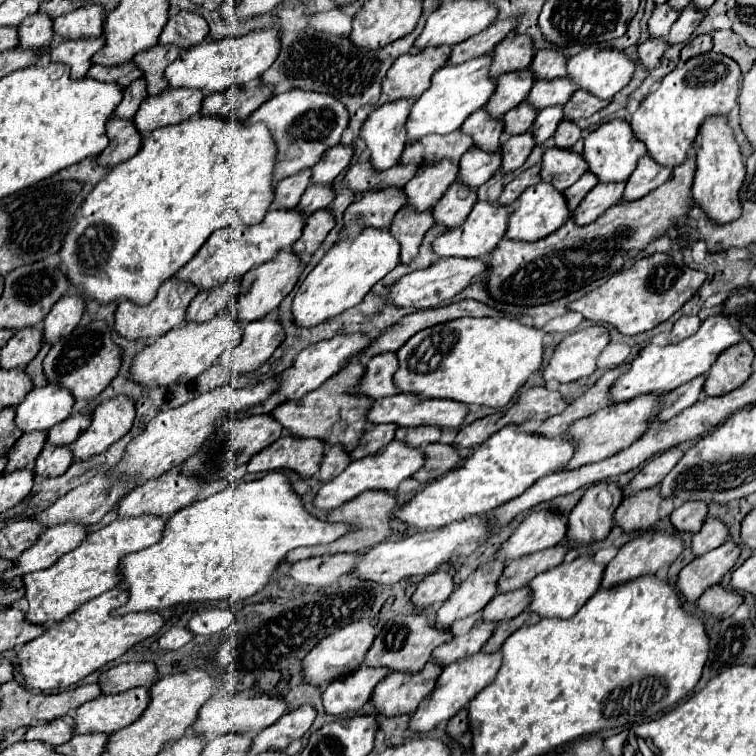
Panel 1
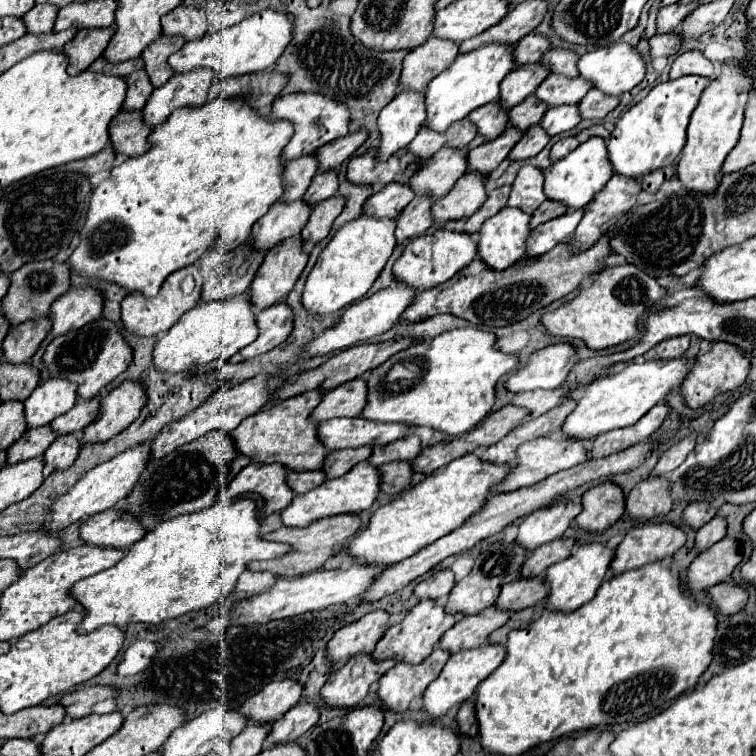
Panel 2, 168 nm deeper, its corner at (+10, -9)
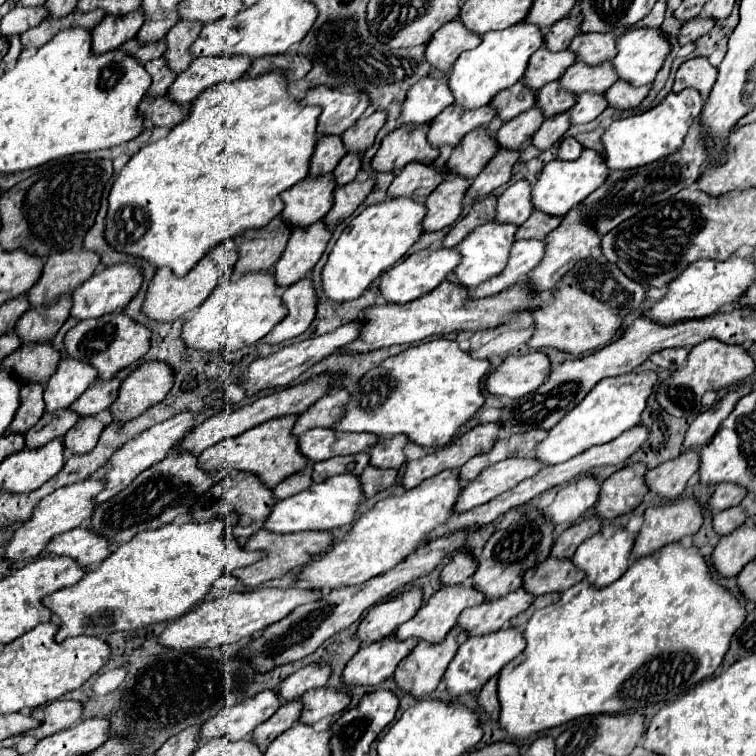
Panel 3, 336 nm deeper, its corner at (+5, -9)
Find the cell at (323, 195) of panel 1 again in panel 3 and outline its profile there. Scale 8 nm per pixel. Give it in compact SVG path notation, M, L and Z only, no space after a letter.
M347 152L347 156L337 164L337 168L333 172L337 186L343 186L343 184L355 180L355 176L361 168L361 158L363 158L363 154L359 154L359 152Z

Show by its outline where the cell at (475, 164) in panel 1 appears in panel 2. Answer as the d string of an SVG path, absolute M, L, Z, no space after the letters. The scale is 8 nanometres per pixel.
M506 128L496 140L470 150L468 152L468 170L478 172L482 178L486 178L508 156L508 152L520 140L520 136L522 136L520 130Z

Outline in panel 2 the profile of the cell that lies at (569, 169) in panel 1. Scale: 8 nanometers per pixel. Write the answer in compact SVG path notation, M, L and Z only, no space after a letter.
M522 166L512 184L512 194L510 194L508 206L518 206L524 212L532 214L542 202L546 202L544 172L534 166Z

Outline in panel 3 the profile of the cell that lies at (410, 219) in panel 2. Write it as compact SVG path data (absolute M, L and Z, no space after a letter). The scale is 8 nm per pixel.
M451 176L451 178L443 180L425 202L429 212L425 216L423 228L427 232L433 232L433 230L441 230L445 226L451 226L463 210L463 198L465 198L469 186L471 186L471 180L461 178L461 176Z

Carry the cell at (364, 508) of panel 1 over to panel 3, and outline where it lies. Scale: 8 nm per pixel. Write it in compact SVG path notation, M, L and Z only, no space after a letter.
M261 530L261 532L255 532L253 536L247 538L247 542L243 544L245 550L261 550L265 552L265 556L261 560L257 560L255 564L247 566L247 568L239 568L235 570L233 576L235 580L239 580L243 586L247 588L257 588L259 584L267 582L267 580L273 580L273 578L279 578L295 568L301 568L305 564L311 562L313 556L325 552L329 546L331 546L333 538L329 532L295 532L295 534L273 534L269 530Z

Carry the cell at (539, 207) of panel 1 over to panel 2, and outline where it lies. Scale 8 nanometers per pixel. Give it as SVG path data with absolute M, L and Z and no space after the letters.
M504 208L496 216L484 222L480 228L480 240L478 240L478 256L494 270L506 270L514 262L518 262L524 256L524 248L528 246L528 236L532 232L530 228L532 214L520 212L520 208Z

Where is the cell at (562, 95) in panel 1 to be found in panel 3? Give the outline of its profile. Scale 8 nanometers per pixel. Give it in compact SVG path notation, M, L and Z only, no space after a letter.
M611 60L597 66L585 62L575 62L561 78L561 86L573 94L581 92L605 92L617 82L617 72L613 72Z

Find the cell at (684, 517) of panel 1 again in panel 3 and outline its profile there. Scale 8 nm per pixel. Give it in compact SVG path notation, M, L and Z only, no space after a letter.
M719 484L711 496L711 508L725 510L731 506L737 506L747 496L745 488L737 488L737 484Z

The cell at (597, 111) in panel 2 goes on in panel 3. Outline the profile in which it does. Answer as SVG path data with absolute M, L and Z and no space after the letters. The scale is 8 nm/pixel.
M619 80L617 84L613 84L605 92L605 96L609 100L609 106L615 106L615 108L635 108L635 106L639 106L643 102L643 98L649 94L649 90L651 90L651 84L637 88L633 84L625 82L625 80Z

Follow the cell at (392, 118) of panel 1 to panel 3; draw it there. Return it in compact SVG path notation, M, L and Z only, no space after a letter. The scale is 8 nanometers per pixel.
M421 78L413 88L407 92L407 100L401 108L401 122L409 124L427 124L431 122L441 110L453 104L453 94L449 92L447 80L443 78Z

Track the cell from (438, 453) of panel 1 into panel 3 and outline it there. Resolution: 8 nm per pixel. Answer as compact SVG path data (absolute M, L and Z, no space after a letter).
M367 466L363 470L363 474L359 476L361 490L365 492L365 498L371 498L379 490L393 486L395 478L397 478L397 470L381 470L381 468L373 468L373 466Z

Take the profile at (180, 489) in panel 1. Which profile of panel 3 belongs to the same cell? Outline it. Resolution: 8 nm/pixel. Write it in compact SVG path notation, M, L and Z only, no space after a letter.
M85 526L55 536L45 546L45 552L49 552L51 556L73 558L83 568L97 566L101 560L105 560L111 554L109 542L103 540L101 536L95 536Z

